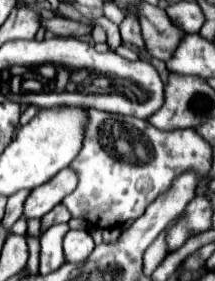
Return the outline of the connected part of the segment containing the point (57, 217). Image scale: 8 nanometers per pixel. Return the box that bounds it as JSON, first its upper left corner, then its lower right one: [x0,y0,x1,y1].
[41,205,71,233]

